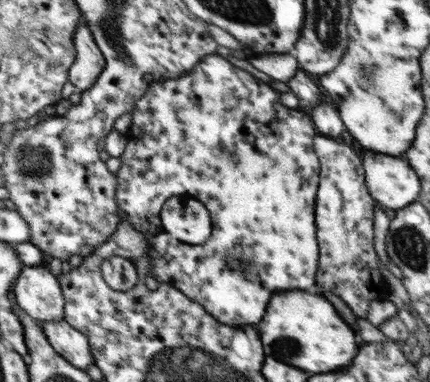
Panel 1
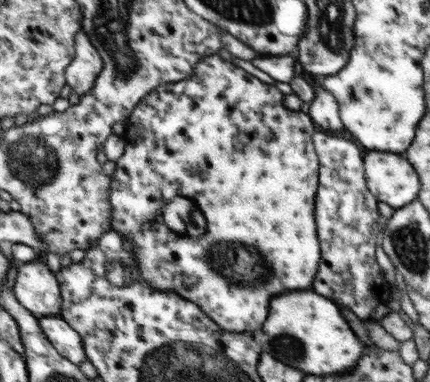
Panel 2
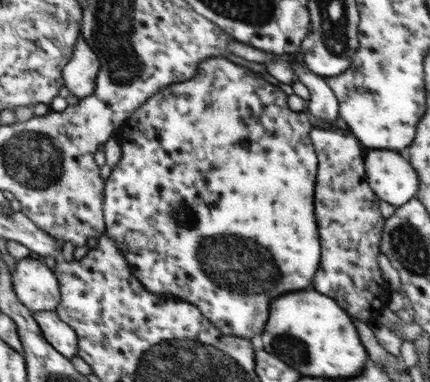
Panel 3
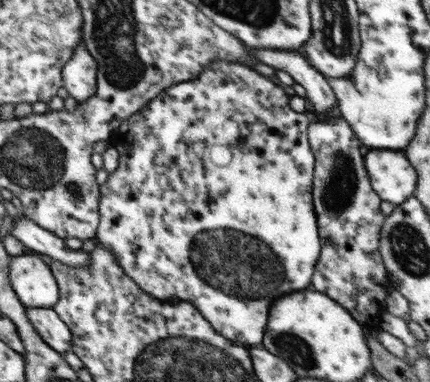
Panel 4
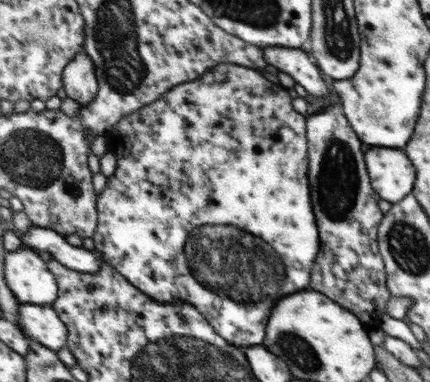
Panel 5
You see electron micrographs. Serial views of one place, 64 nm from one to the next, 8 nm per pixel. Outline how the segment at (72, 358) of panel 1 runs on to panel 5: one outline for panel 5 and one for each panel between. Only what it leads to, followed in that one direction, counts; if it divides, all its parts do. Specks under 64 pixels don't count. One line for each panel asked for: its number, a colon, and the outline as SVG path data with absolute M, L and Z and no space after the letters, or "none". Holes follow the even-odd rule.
2: M41 316L37 320L39 320L39 326L41 326L41 332L47 336L47 340L53 344L53 348L61 356L65 356L73 364L87 360L81 336L63 318L59 318L59 316Z
3: M33 310L31 312L35 322L41 328L43 338L57 350L61 352L67 360L77 356L77 334L73 328L57 316L55 310Z
4: M27 306L25 310L29 322L33 324L33 332L37 332L45 344L49 344L55 352L71 350L71 342L73 342L71 332L53 308Z
5: M19 304L17 320L13 322L25 334L25 338L39 342L41 346L57 352L67 346L67 326L51 306Z

